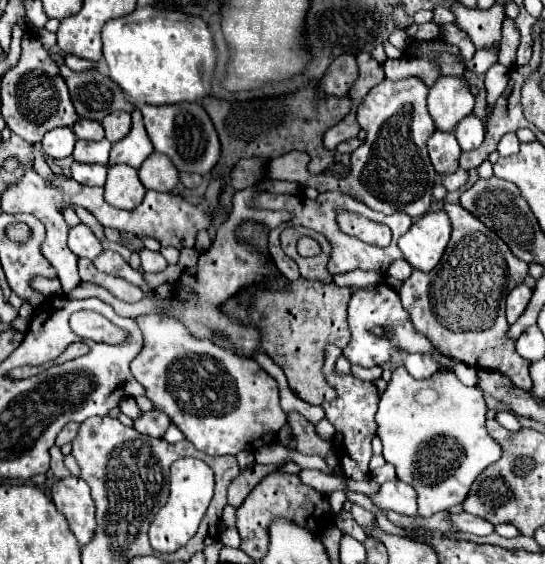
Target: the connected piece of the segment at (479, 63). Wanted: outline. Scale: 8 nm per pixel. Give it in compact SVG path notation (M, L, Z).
M483 48L483 50L477 50L475 56L469 60L469 62L464 62L461 58L467 70L471 72L477 72L477 74L485 74L489 70L489 66L493 62L497 62L497 50L491 50L491 48Z

